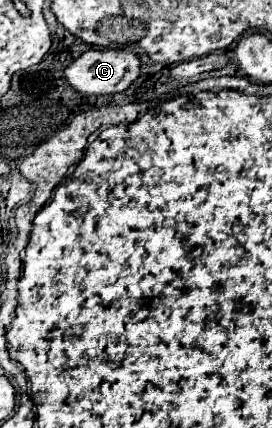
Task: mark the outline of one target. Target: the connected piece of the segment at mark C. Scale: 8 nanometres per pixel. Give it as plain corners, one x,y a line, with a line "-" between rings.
106,49
106,51
86,51
68,69
68,83
88,95
110,95
126,91
140,77
140,59
132,49

